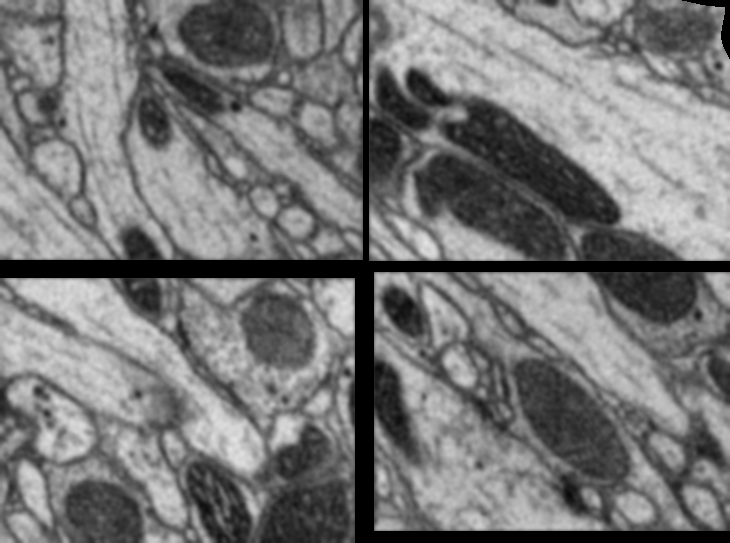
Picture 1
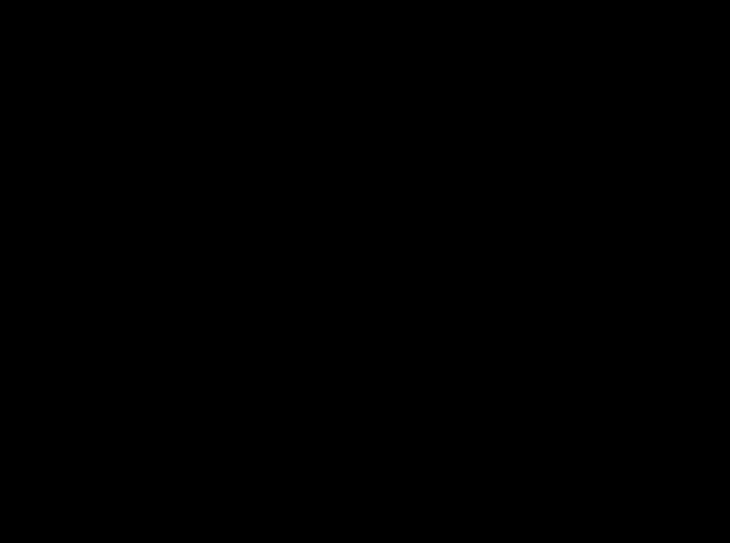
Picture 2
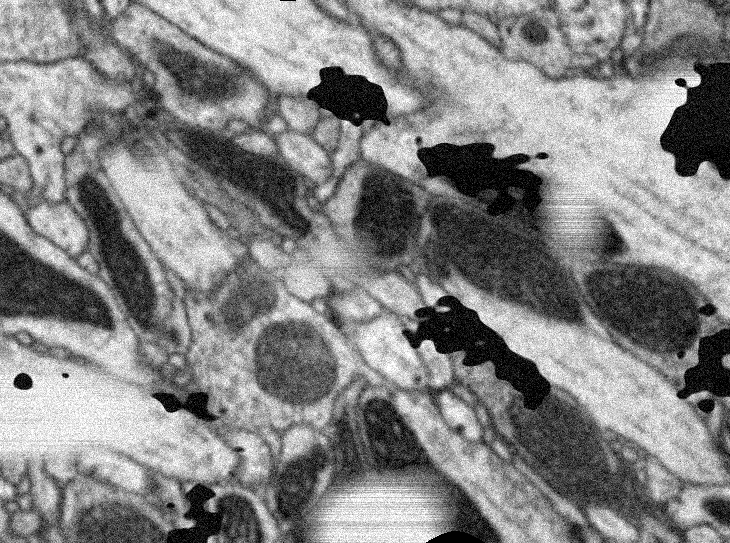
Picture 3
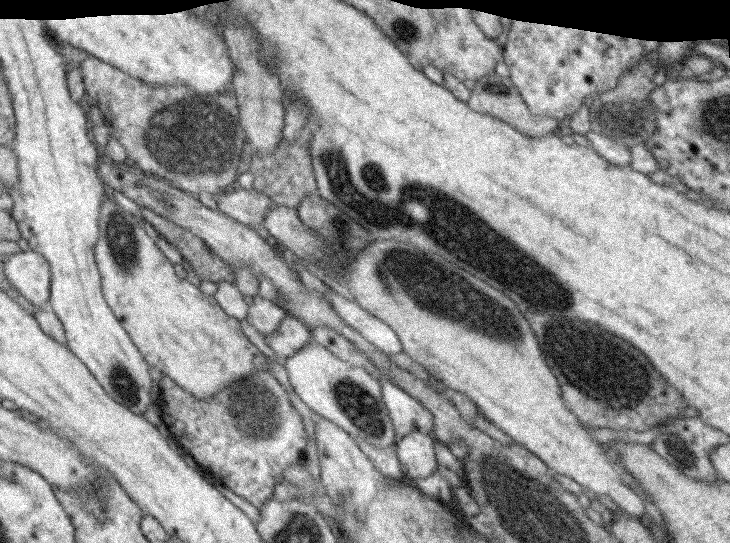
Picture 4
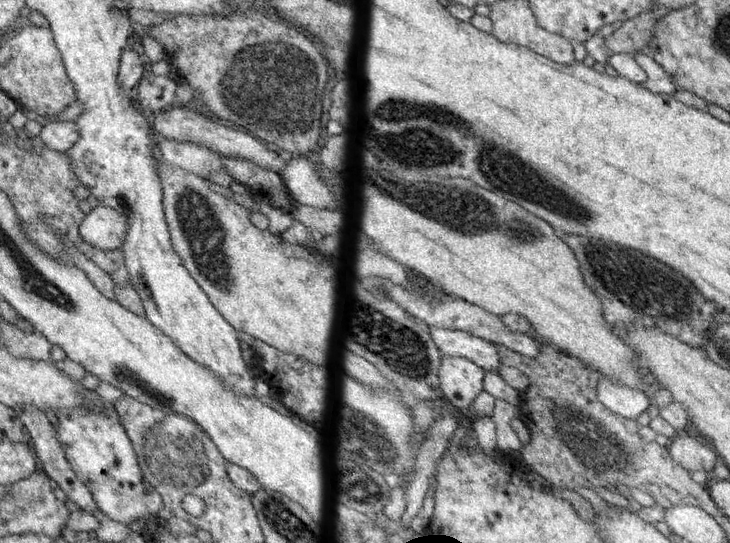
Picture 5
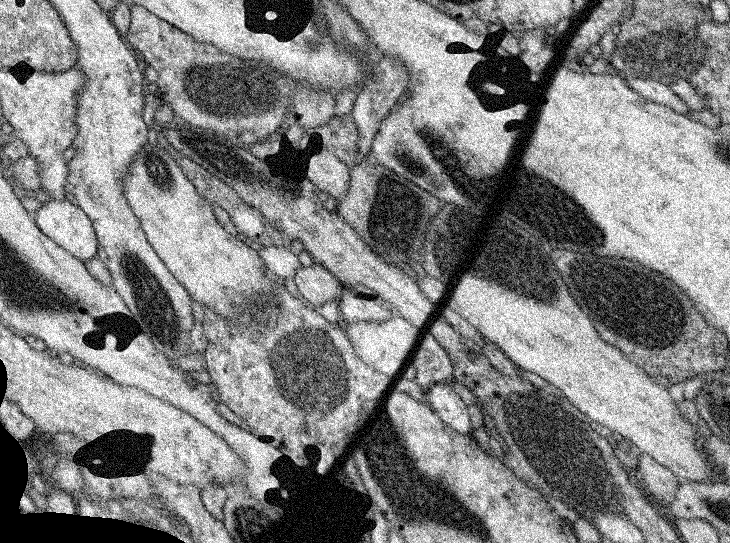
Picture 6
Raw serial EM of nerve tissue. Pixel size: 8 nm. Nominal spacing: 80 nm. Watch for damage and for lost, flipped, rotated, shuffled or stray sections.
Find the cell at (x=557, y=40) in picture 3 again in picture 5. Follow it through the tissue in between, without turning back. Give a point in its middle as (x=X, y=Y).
(x=514, y=23)

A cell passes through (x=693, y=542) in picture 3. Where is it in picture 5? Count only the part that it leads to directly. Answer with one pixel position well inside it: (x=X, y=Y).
(x=726, y=495)

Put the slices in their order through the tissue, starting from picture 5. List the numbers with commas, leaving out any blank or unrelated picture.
5, 4, 1, 6, 3

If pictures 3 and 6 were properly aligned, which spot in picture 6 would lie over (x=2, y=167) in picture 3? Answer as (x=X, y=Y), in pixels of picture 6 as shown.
(x=6, y=170)

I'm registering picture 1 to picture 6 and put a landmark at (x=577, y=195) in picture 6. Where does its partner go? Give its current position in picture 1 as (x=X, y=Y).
(x=597, y=172)

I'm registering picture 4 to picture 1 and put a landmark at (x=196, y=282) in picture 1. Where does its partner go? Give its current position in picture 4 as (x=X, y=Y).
(x=172, y=367)

